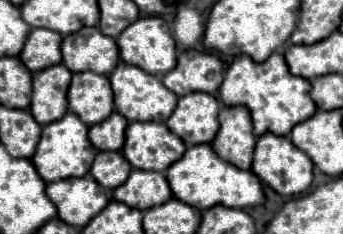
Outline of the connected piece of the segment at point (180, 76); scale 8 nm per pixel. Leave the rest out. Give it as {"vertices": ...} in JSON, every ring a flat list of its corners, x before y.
{"vertices":[[185,50,177,56,177,66,163,76,165,88,175,92,177,96,185,96,191,92,217,92,223,80,221,60,207,52]]}

